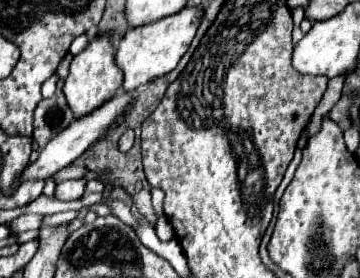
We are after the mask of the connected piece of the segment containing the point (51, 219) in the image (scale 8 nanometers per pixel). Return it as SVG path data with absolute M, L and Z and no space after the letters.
M70 210L59 212L53 215L44 216L42 225L58 226L64 223L70 223L77 217L77 211Z

